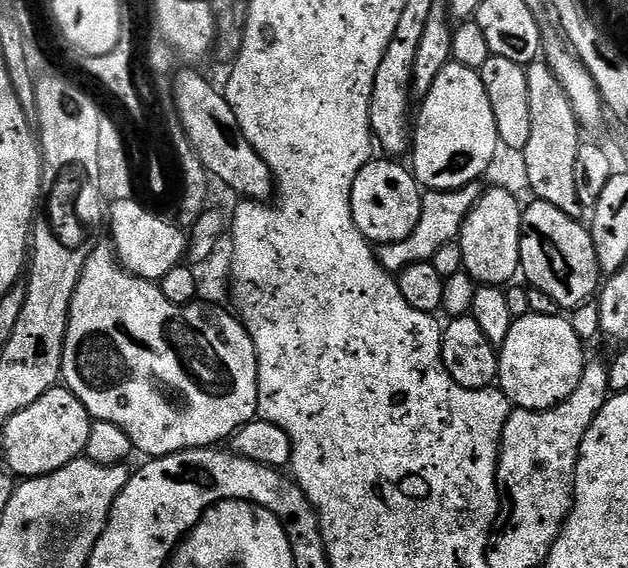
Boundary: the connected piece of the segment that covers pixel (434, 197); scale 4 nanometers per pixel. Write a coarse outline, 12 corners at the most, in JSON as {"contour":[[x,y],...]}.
{"contour":[[478,184],[424,192],[413,235],[378,246],[397,275],[458,238]]}

